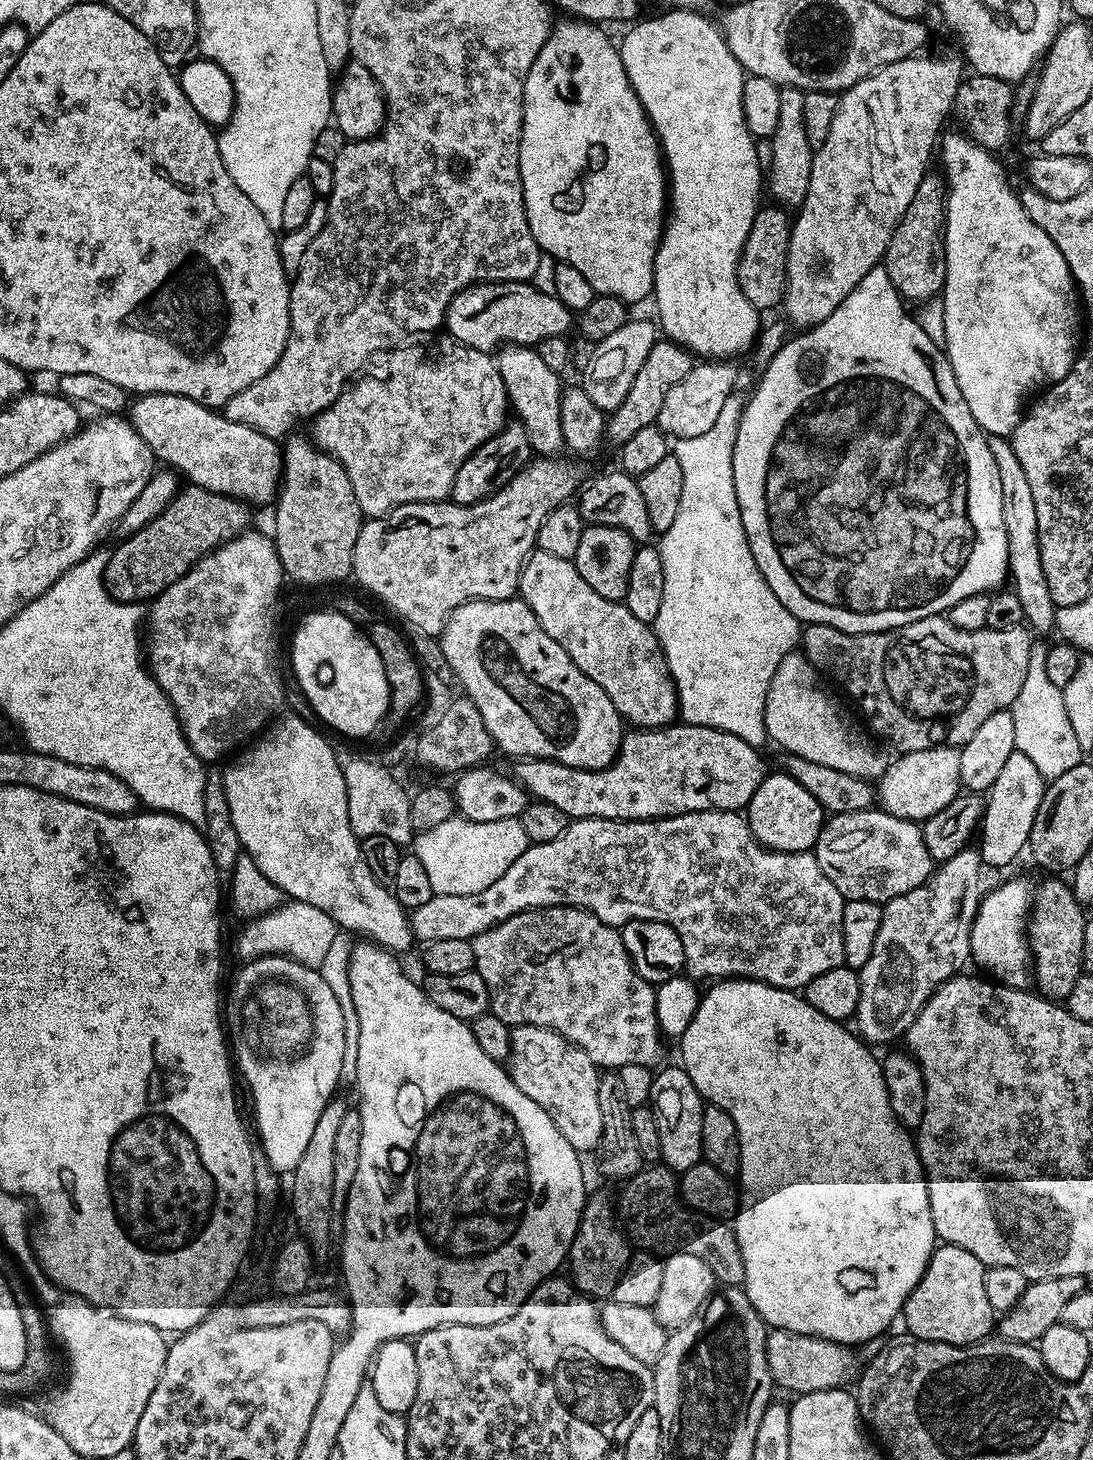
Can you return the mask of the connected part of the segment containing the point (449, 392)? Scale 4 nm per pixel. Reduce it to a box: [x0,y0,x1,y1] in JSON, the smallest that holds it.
[310,338,510,518]

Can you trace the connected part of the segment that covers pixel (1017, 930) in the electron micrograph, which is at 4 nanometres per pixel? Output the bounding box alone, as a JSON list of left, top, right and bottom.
[970,880,1034,989]

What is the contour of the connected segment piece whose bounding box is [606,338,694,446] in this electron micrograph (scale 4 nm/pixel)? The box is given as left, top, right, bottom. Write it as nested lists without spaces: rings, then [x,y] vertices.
[[[667,338],[657,339],[656,345],[646,354],[646,362],[642,362],[642,370],[634,374],[634,382],[630,386],[630,394],[618,406],[606,420],[606,440],[613,446],[626,443],[638,430],[646,430],[655,425],[658,418],[658,410],[662,410],[662,401],[666,399],[666,393],[670,386],[678,386],[686,374],[690,374],[694,363],[693,353],[680,344],[674,343]]]

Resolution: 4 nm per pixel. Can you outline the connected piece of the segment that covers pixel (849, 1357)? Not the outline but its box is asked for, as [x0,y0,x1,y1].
[766,1328,857,1394]

